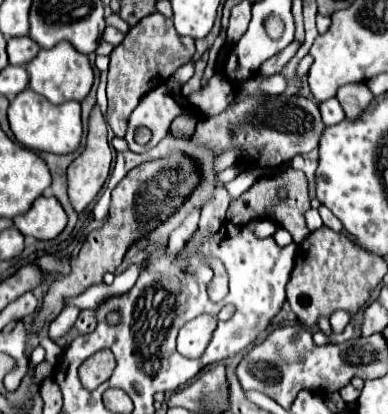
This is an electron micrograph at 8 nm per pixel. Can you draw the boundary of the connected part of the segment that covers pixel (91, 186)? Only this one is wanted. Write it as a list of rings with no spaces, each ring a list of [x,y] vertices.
[[[99,106],[93,108],[91,118],[89,118],[89,134],[87,134],[87,146],[85,150],[69,164],[67,168],[67,180],[69,180],[69,200],[73,204],[73,208],[77,212],[81,212],[83,208],[87,208],[87,204],[99,194],[101,186],[105,184],[107,176],[109,176],[109,168],[111,168],[111,158],[113,158],[113,150],[111,144],[107,140],[107,132],[109,126],[105,122],[105,116],[101,114]]]

